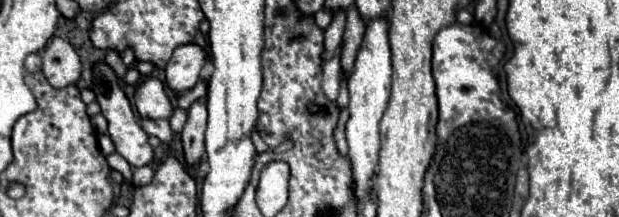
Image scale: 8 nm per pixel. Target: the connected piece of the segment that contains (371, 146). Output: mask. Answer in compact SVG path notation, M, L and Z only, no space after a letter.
M385 16L379 20L369 20L361 48L357 52L353 72L349 76L349 112L351 118L347 122L347 144L349 144L349 158L353 166L353 180L357 184L357 198L363 200L371 190L373 182L371 176L375 172L379 160L379 120L387 108L391 92L391 48L389 48L389 22Z

